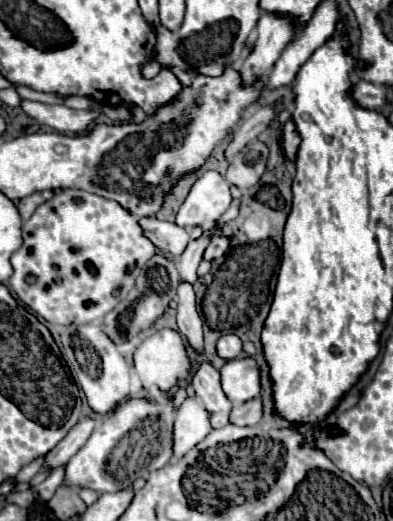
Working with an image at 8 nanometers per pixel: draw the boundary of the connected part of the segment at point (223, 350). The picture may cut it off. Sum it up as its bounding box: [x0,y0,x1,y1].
[217,333,241,359]

